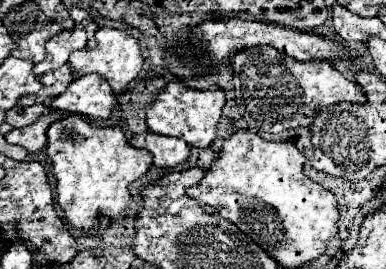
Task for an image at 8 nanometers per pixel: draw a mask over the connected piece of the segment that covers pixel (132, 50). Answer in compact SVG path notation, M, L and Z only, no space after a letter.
M101 26L97 30L95 38L97 38L97 46L95 48L87 48L85 46L81 50L71 52L69 64L75 70L75 76L83 76L83 74L89 74L89 72L105 76L105 80L109 82L113 92L121 94L127 86L131 86L131 82L135 80L135 76L143 68L143 56L141 56L139 40L135 36L123 32L123 30L113 28L113 26Z

